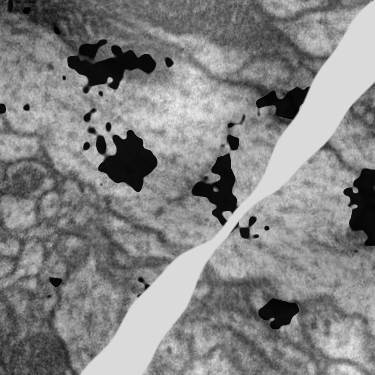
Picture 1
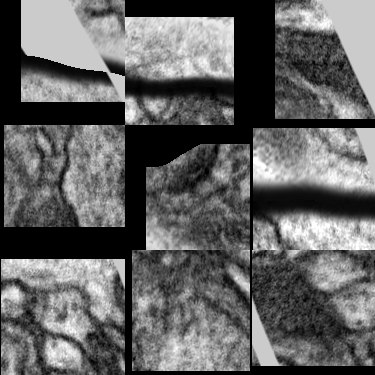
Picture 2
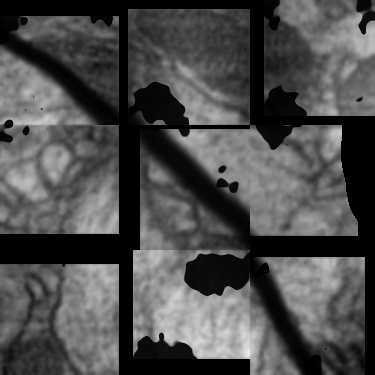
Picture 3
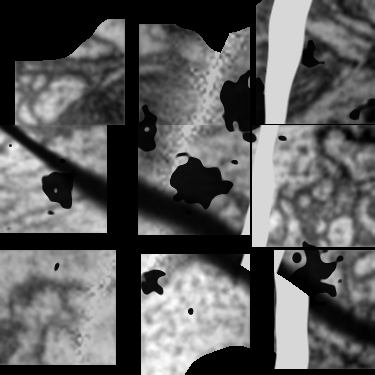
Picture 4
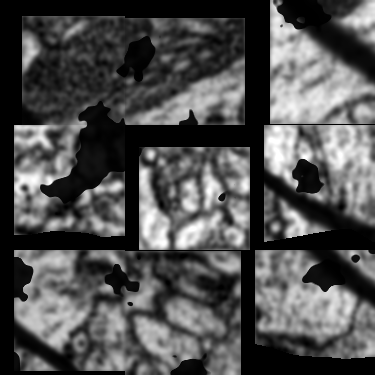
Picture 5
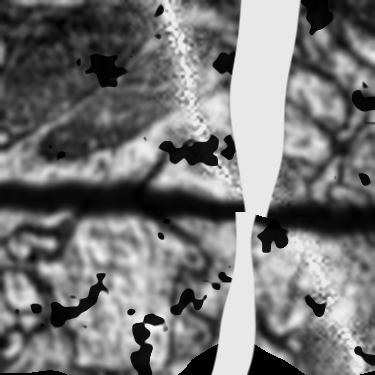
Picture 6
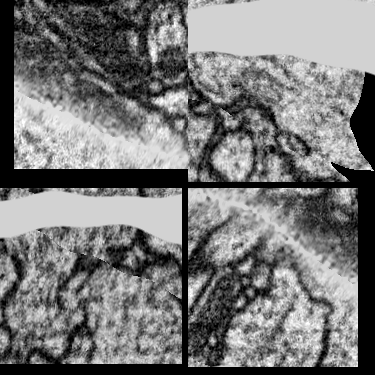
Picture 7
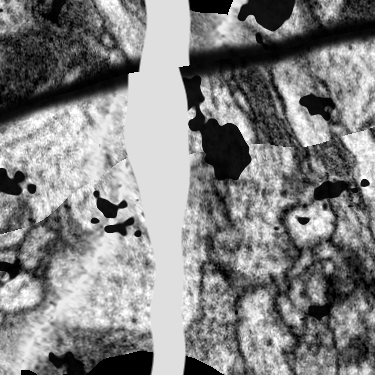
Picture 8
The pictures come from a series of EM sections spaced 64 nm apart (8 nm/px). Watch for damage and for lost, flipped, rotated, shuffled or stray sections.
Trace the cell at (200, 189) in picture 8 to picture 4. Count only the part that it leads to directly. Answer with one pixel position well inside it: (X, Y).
(172, 359)

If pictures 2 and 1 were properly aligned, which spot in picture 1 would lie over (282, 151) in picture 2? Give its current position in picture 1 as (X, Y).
(166, 80)

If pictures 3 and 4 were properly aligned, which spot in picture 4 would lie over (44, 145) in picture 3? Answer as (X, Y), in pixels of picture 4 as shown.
(351, 219)

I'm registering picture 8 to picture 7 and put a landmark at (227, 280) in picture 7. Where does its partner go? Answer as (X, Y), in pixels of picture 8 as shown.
(256, 82)

